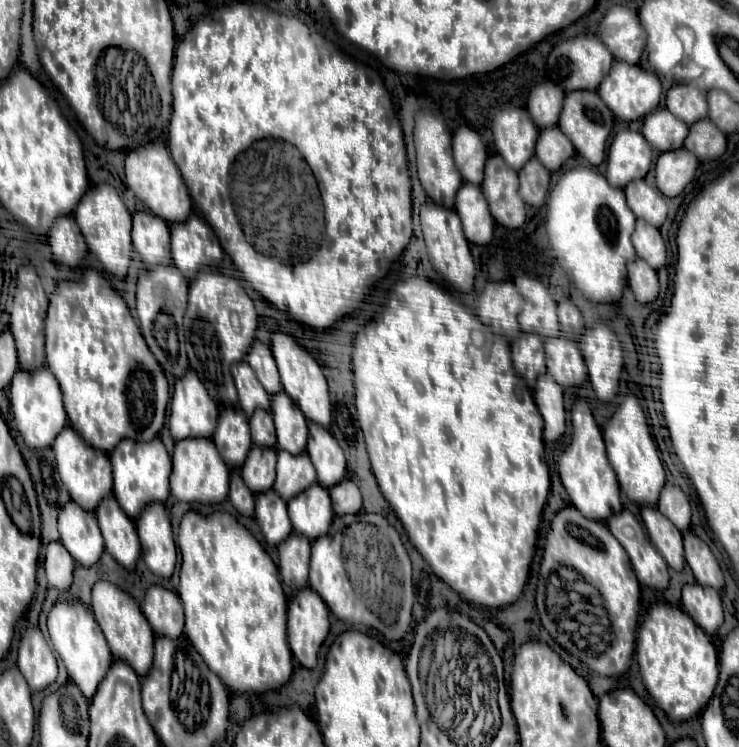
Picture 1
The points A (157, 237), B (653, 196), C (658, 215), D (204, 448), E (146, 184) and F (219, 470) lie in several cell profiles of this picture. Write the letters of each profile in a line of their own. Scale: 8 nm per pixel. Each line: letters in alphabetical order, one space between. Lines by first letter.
A
B C
D F
E

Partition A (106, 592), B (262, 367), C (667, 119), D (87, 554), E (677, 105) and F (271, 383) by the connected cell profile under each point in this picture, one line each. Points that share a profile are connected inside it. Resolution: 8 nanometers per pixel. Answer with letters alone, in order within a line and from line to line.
A
B F
C
D
E

